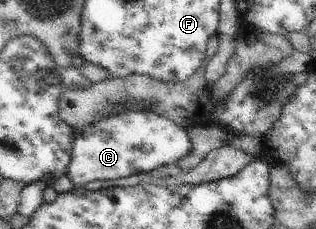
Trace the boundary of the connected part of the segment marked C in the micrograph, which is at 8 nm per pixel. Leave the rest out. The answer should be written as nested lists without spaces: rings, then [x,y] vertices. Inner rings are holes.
[[[123,110],[91,124],[74,138],[66,174],[75,188],[84,187],[94,180],[122,179],[178,164],[191,148],[188,131],[166,116],[150,110]]]

